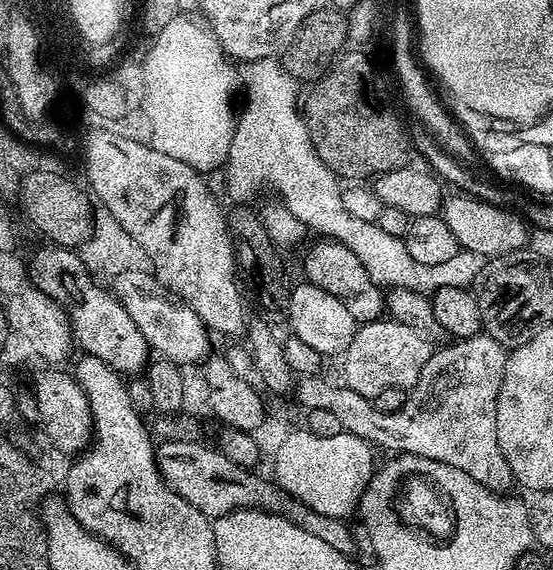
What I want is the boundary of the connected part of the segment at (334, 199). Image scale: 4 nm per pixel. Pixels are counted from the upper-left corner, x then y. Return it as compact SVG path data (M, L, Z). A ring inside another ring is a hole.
M248 60L240 66L255 76L248 79L248 90L243 94L245 105L239 113L243 116L245 127L234 129L231 149L223 164L225 179L229 182L229 195L233 201L249 201L260 187L274 187L285 209L290 210L310 232L318 231L318 236L334 239L336 243L342 243L347 249L351 249L351 253L355 253L355 257L363 261L363 269L367 269L371 281L382 289L402 287L429 295L444 287L472 288L480 280L481 271L487 262L486 256L462 249L445 263L422 265L420 261L415 261L415 257L411 257L411 253L407 253L404 239L390 237L376 223L364 223L356 217L350 217L347 209L343 209L342 184L332 169L323 165L319 153L315 153L315 145L311 145L307 125L302 125L299 133L295 133L293 129L289 129L289 125L295 123L281 125L281 121L273 121L273 117L293 115L293 83L285 79L285 74L282 74L277 65L267 66L263 61ZM257 72L265 76L257 78ZM269 121L273 125L277 123L279 131L281 127L283 131L287 127L287 161L271 161L271 133L255 133L255 127L259 129L259 123L263 125Z

